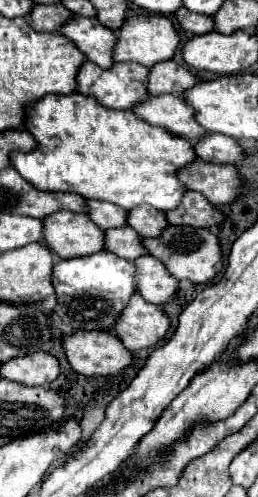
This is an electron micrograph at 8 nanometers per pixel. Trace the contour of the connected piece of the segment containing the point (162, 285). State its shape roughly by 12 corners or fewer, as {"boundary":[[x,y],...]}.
{"boundary":[[154,256],[136,264],[136,284],[144,300],[168,304],[180,282]]}

